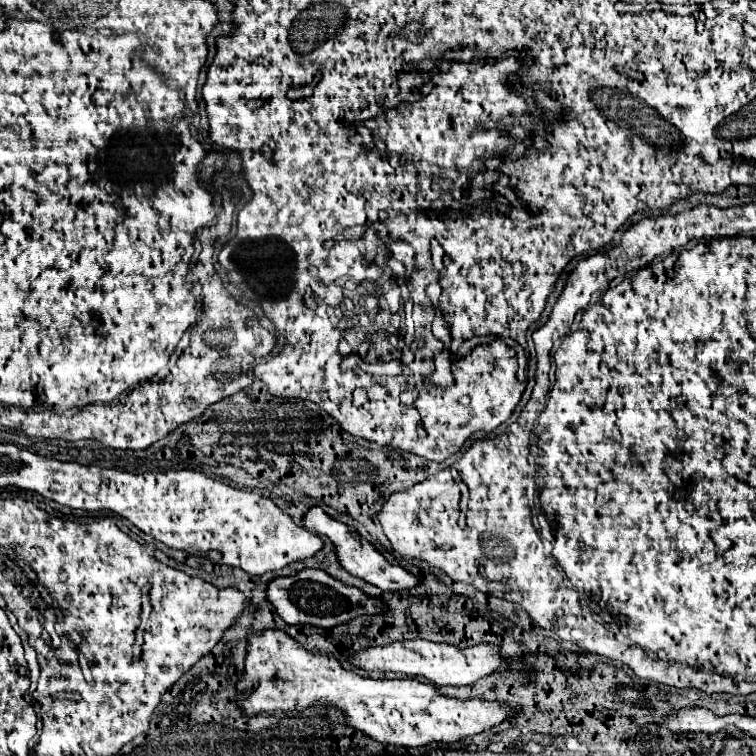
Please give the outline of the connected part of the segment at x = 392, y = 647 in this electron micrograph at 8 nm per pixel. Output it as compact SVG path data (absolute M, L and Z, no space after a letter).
M425 639L397 641L397 643L383 645L383 647L369 647L361 653L351 655L349 661L365 671L379 671L379 673L395 671L395 673L405 673L409 677L421 675L437 685L471 685L477 679L491 675L505 667L505 663L499 655L499 647L495 647L495 645L477 645L477 647L459 651L455 645L433 643L433 641L425 641Z

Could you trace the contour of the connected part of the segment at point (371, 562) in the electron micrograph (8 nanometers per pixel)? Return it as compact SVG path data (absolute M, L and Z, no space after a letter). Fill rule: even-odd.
M311 507L311 509L305 513L305 517L303 517L303 525L305 525L307 531L317 533L317 535L321 535L321 537L327 537L327 539L335 545L337 561L339 561L339 565L341 565L347 573L351 573L351 575L355 575L355 577L359 577L359 579L371 583L371 585L377 585L381 591L411 589L411 587L415 587L415 585L419 583L419 579L413 577L413 575L411 575L409 571L405 571L403 567L399 567L399 565L389 565L389 563L385 561L385 557L383 557L367 539L363 539L363 537L357 533L355 527L349 527L349 525L345 525L345 523L335 521L335 519L329 517L321 507Z

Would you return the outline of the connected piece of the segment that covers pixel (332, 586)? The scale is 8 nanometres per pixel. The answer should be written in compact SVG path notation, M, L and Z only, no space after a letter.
M303 569L297 571L295 575L287 577L275 577L267 585L267 599L275 607L277 615L287 623L287 625L297 625L297 623L309 623L321 629L331 629L335 625L347 623L357 615L377 615L383 613L381 601L375 597L365 595L357 587L349 587L341 581L335 581L331 575L323 573L321 569Z

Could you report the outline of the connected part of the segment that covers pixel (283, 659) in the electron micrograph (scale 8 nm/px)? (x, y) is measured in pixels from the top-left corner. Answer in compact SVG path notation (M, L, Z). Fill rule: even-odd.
M265 629L261 635L247 637L245 667L237 681L237 689L241 691L243 685L255 683L259 685L251 697L237 697L237 707L245 715L275 715L305 711L309 707L333 707L343 711L345 723L349 727L363 731L383 745L421 747L429 743L453 743L467 735L475 735L483 729L499 725L503 719L517 713L503 703L489 703L481 699L459 701L445 697L433 685L419 683L417 679L365 679L353 671L345 671L333 655L311 655L299 647L295 639L279 629Z

